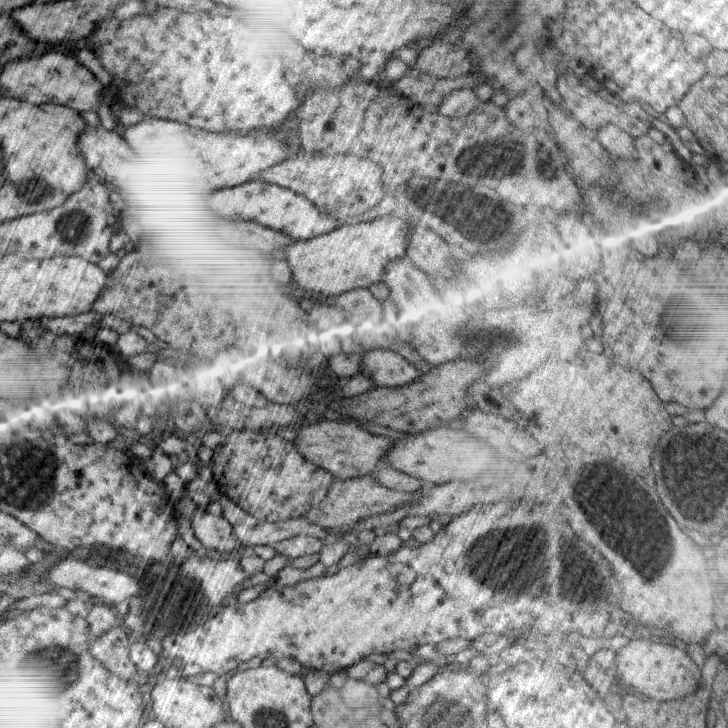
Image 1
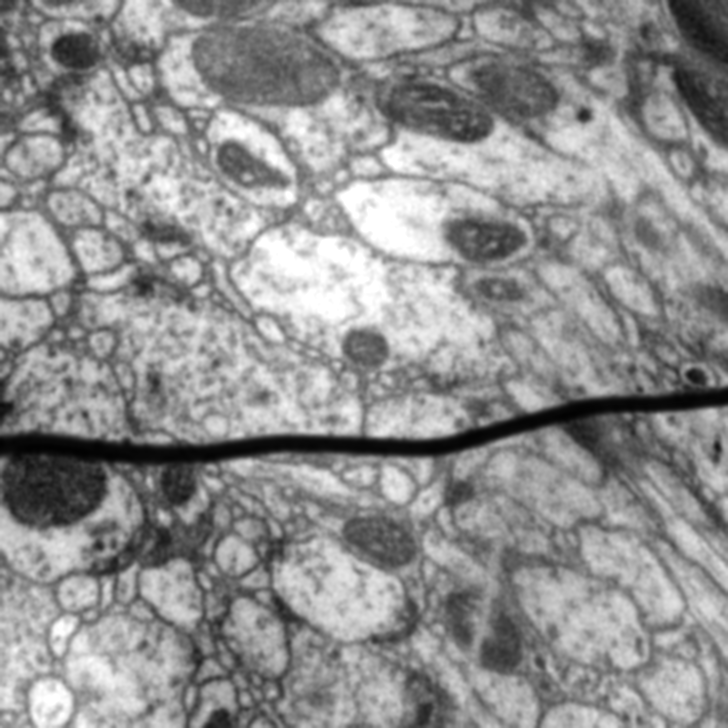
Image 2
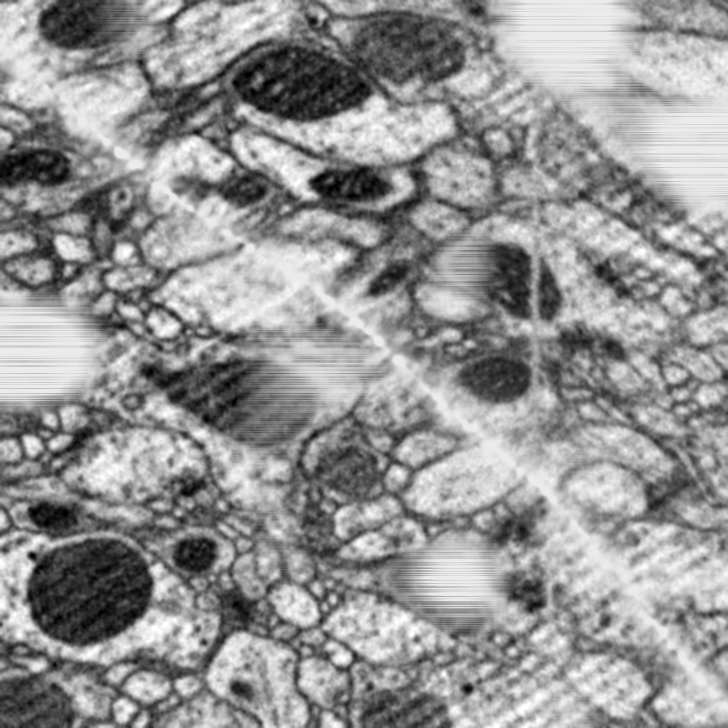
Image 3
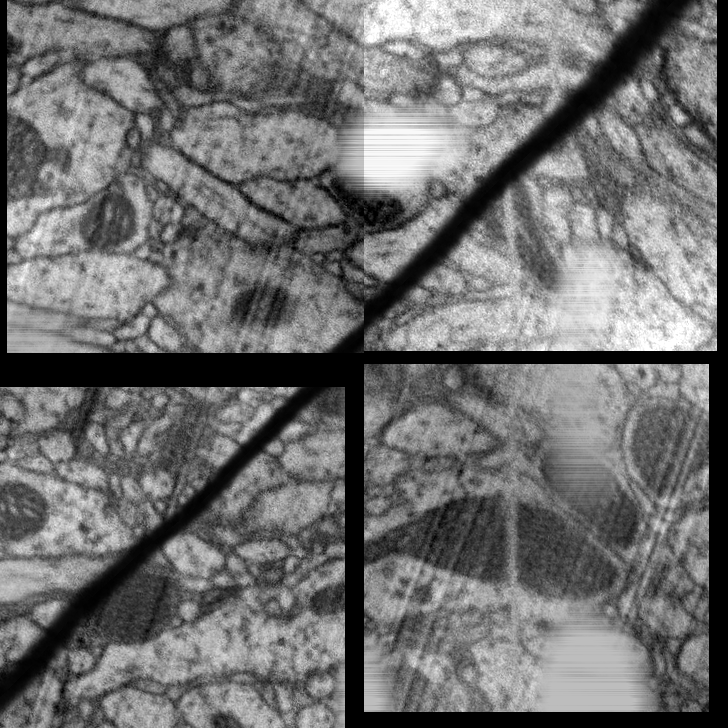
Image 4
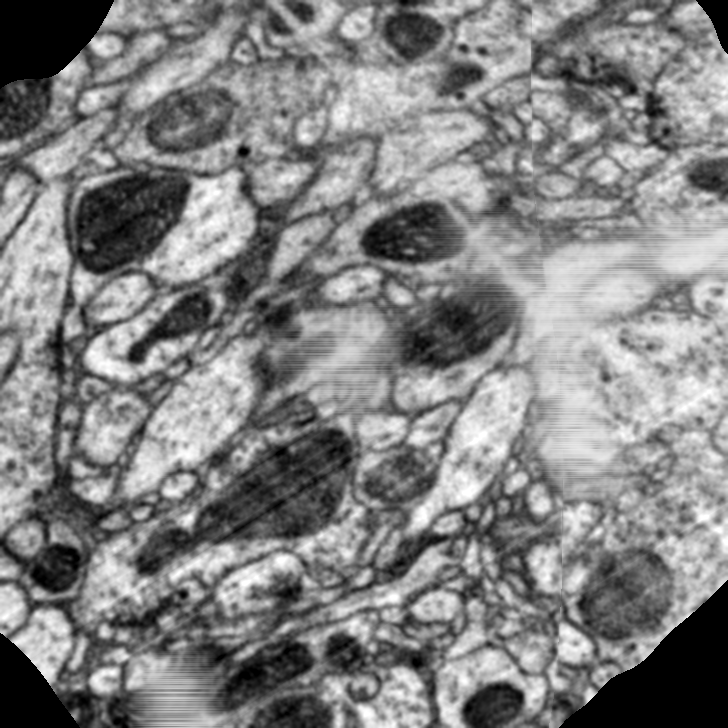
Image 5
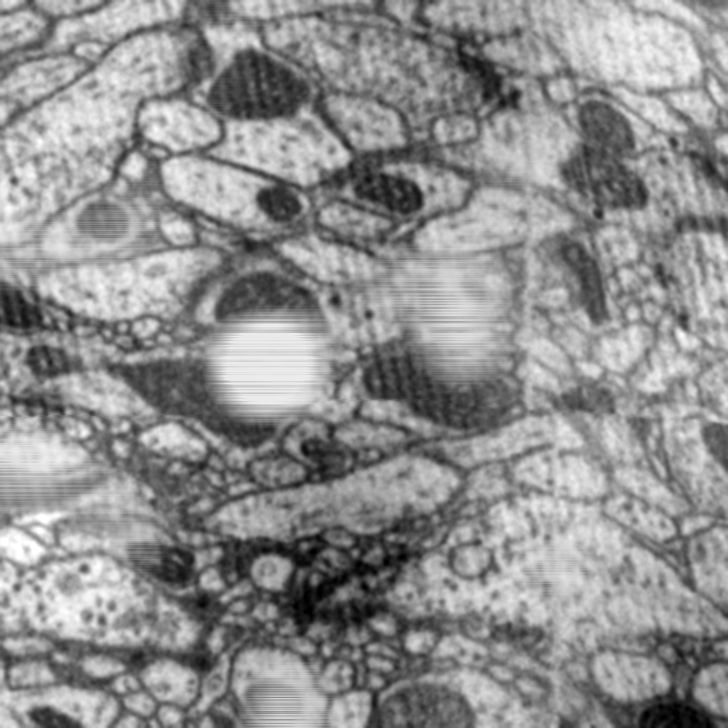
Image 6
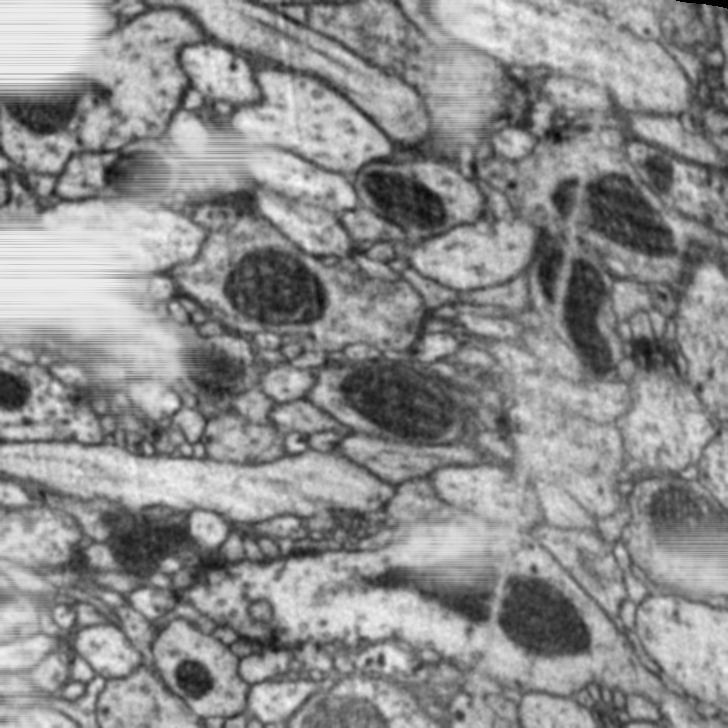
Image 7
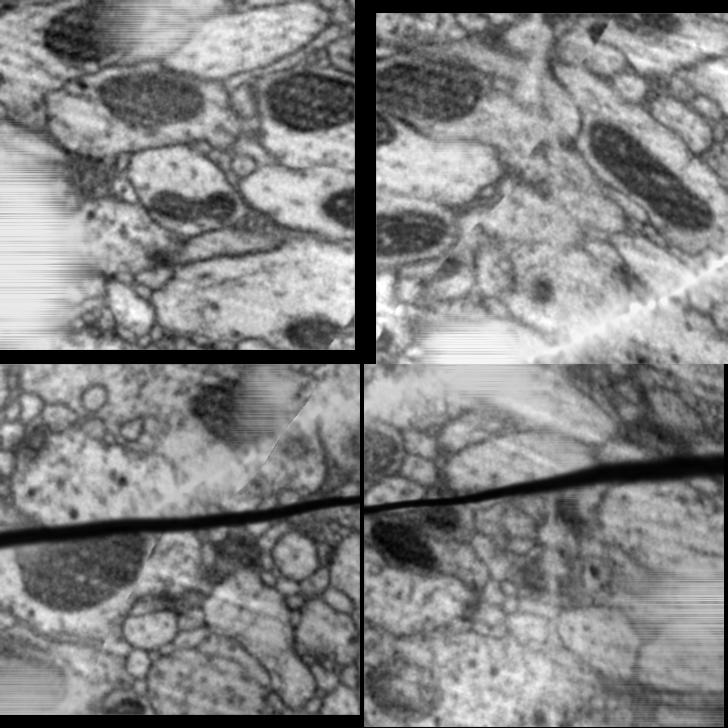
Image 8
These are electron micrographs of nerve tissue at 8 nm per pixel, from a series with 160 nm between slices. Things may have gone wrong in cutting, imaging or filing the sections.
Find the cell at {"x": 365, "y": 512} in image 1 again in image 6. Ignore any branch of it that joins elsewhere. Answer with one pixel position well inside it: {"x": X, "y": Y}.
{"x": 489, "y": 482}

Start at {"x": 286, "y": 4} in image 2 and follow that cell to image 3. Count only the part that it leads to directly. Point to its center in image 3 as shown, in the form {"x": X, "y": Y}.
{"x": 145, "y": 36}

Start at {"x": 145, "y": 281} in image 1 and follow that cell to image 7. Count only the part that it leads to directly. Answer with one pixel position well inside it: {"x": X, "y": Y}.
{"x": 249, "y": 278}

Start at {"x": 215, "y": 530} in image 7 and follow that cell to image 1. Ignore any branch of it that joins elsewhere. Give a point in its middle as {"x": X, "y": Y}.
{"x": 214, "y": 531}

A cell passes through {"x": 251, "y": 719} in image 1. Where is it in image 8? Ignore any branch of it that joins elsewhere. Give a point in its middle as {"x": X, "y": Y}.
{"x": 241, "y": 608}

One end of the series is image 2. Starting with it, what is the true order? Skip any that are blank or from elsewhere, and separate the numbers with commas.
2, 8, 3, 5, 6, 7, 4, 1

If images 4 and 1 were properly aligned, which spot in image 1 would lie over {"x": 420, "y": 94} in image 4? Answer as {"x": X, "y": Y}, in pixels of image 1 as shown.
{"x": 404, "y": 96}

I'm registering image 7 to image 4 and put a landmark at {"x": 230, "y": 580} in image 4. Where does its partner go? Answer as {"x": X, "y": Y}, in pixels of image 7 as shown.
{"x": 222, "y": 545}

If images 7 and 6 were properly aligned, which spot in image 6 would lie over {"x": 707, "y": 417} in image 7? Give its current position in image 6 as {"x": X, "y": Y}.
{"x": 698, "y": 346}

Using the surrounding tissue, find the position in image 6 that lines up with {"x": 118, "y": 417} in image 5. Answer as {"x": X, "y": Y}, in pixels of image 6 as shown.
{"x": 140, "y": 233}

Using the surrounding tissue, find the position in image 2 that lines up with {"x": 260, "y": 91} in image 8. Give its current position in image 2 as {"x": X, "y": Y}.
{"x": 350, "y": 81}

